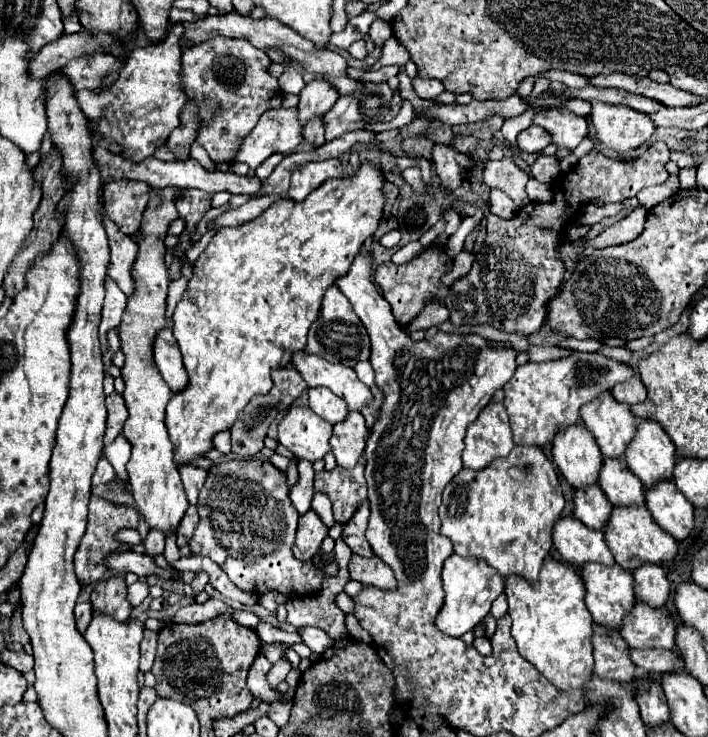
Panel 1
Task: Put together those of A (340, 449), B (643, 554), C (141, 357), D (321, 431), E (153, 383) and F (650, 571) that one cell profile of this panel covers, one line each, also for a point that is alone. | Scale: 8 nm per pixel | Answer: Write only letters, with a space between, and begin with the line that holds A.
A
B
C E
D
F

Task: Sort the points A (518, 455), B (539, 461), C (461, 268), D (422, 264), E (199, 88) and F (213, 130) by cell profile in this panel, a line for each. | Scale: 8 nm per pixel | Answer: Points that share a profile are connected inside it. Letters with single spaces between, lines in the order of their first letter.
A B
C
D
E F

